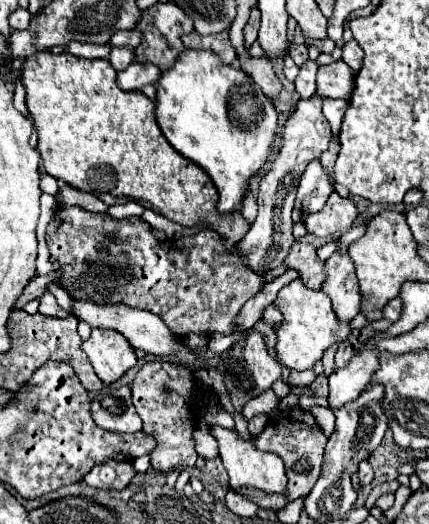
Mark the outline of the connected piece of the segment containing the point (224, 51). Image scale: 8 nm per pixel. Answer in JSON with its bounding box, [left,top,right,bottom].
[182,30,236,64]

